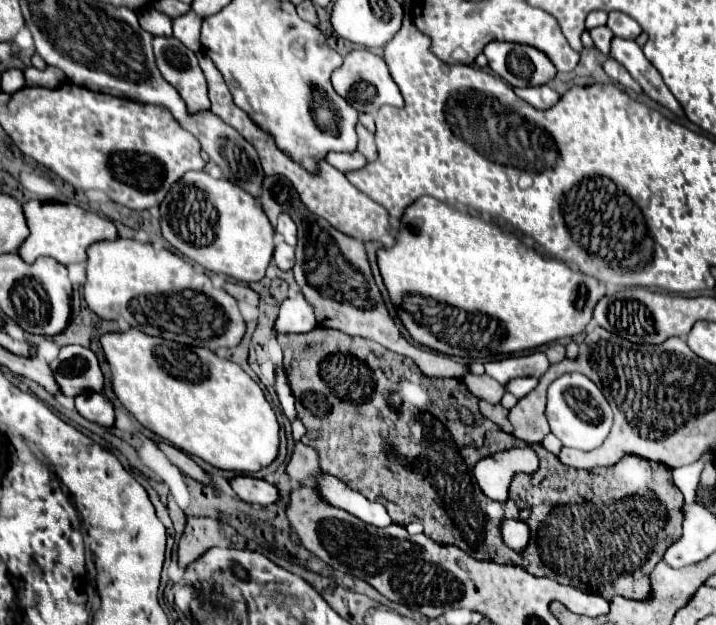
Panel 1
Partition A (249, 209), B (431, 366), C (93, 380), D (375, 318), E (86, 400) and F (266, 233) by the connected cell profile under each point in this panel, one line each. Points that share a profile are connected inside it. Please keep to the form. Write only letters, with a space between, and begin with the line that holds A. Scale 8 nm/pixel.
A F
B D
C
E

